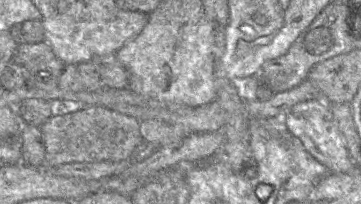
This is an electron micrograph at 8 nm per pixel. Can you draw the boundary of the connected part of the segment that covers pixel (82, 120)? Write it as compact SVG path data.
M90 106L86 110L52 116L41 127L46 148L45 162L50 167L71 163L119 162L128 160L133 150L144 140L140 122L103 106Z

